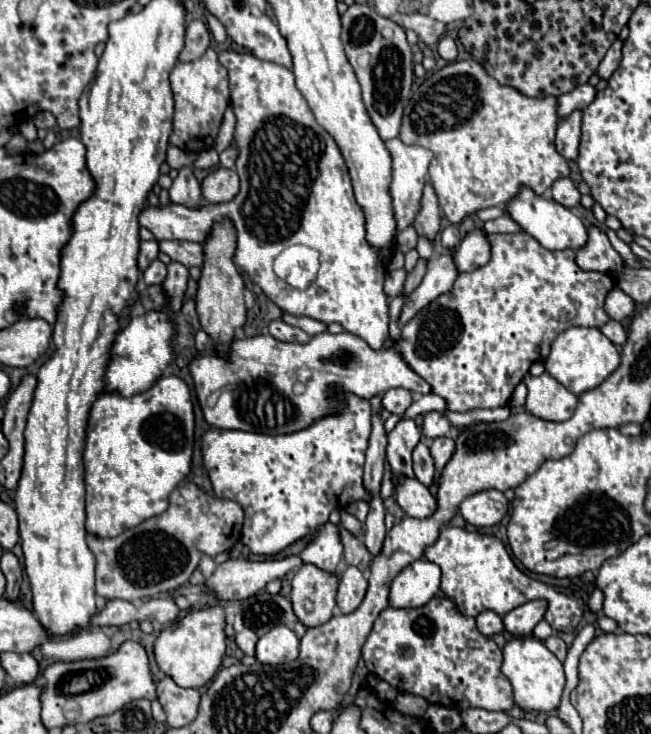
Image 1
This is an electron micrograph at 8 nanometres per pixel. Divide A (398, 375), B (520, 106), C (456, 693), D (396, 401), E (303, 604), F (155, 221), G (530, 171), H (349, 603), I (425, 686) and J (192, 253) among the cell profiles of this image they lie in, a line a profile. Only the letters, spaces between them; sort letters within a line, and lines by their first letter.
A
B G
C I
D
E
F
H
J

